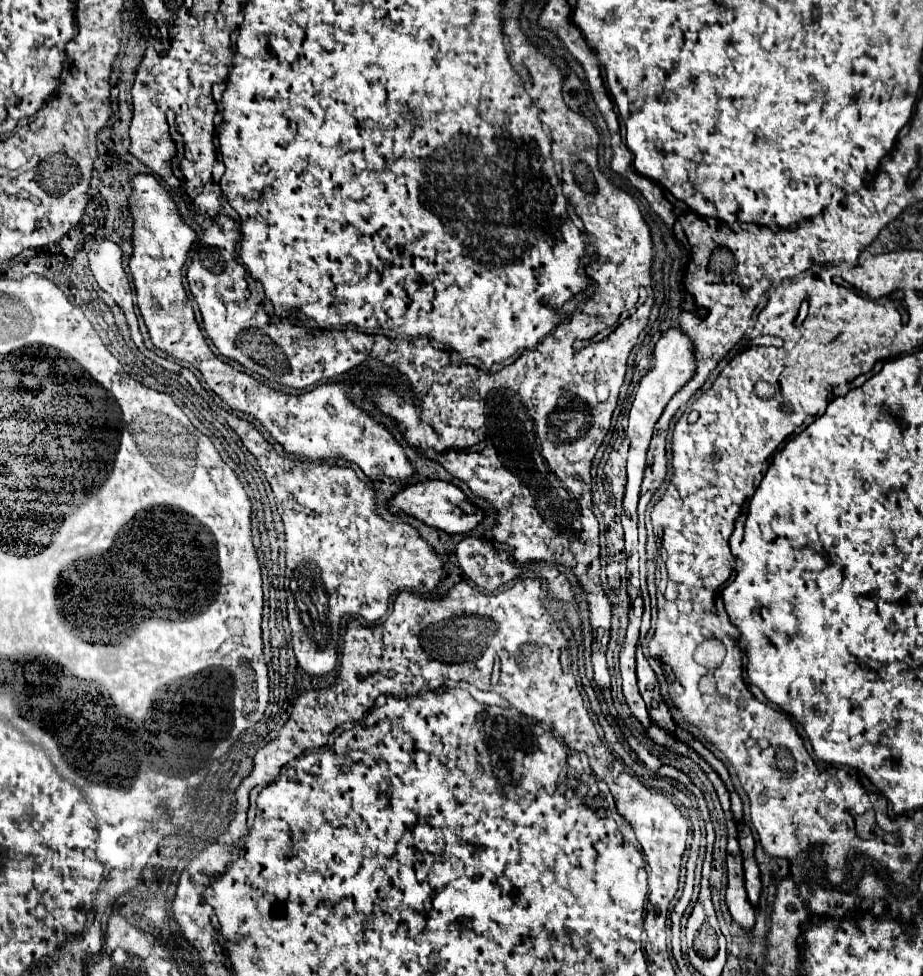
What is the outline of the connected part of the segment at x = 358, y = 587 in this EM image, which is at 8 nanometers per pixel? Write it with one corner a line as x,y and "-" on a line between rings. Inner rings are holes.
237,418
237,426
231,428
239,434
243,446
257,458
257,464
271,484
275,506
283,520
287,560
283,588
287,592
287,620
295,656
309,676
331,674
337,664
337,638
341,634
343,618
363,616
367,622
375,622
387,612
389,598
395,592
435,592
435,586
443,576
443,562
415,528
405,522
385,522
377,516
375,492
367,488
351,468
331,466
329,472
325,472
325,464
281,458
273,446
263,440
261,432
243,418

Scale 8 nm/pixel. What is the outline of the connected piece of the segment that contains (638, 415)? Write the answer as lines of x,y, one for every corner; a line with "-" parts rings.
679,326
669,328
657,342
655,346
655,366
651,372
647,372
635,392
635,400
629,410
629,426
627,426
627,436
631,440
629,448
629,460
627,460
627,486
625,490
641,490
641,480
643,480
643,470
645,470
645,454
649,448
649,440
653,434
653,426
659,420
657,414
663,414
667,402
677,394
695,374
695,348
693,342
689,340
687,334
681,332

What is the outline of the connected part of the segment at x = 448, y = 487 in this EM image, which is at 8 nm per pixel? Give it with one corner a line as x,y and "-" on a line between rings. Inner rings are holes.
425,480
425,482
419,482
419,484
403,488
399,494
395,494
389,500
389,512
391,514
399,514
401,512
401,514
413,516
413,518
425,522
427,526
443,530
447,534
469,532
483,518
483,512
479,508
475,508
455,484
443,482
443,480

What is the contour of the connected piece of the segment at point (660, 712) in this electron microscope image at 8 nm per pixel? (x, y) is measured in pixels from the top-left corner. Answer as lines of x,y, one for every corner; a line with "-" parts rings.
662,698
661,702
663,702
663,704
661,704
659,708
653,709
655,712
653,712
653,710
650,711
651,722
664,730
667,730
667,728
663,728
663,726
678,726
672,719
668,705

